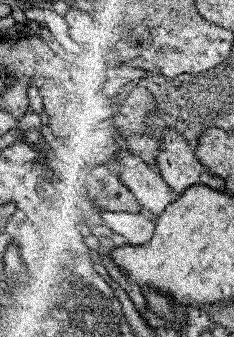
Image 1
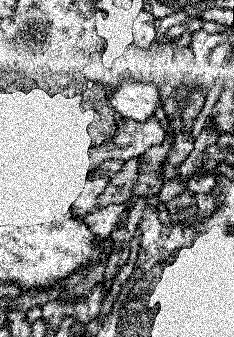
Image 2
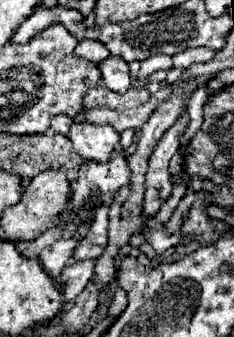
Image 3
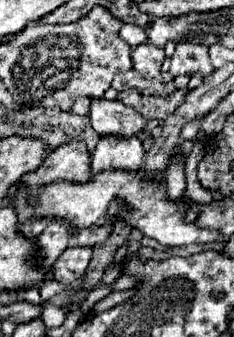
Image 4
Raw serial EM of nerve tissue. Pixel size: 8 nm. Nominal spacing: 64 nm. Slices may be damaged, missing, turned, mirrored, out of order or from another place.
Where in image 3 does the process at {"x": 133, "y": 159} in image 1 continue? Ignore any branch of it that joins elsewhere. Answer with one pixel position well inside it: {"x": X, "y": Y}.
{"x": 55, "y": 258}

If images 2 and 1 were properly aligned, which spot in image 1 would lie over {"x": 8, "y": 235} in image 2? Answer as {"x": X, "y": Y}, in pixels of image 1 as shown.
{"x": 222, "y": 234}

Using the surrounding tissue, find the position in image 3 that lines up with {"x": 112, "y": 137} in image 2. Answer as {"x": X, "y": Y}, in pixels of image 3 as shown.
{"x": 85, "y": 183}

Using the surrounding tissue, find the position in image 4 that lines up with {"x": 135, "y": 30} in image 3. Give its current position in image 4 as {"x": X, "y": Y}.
{"x": 174, "y": 22}

